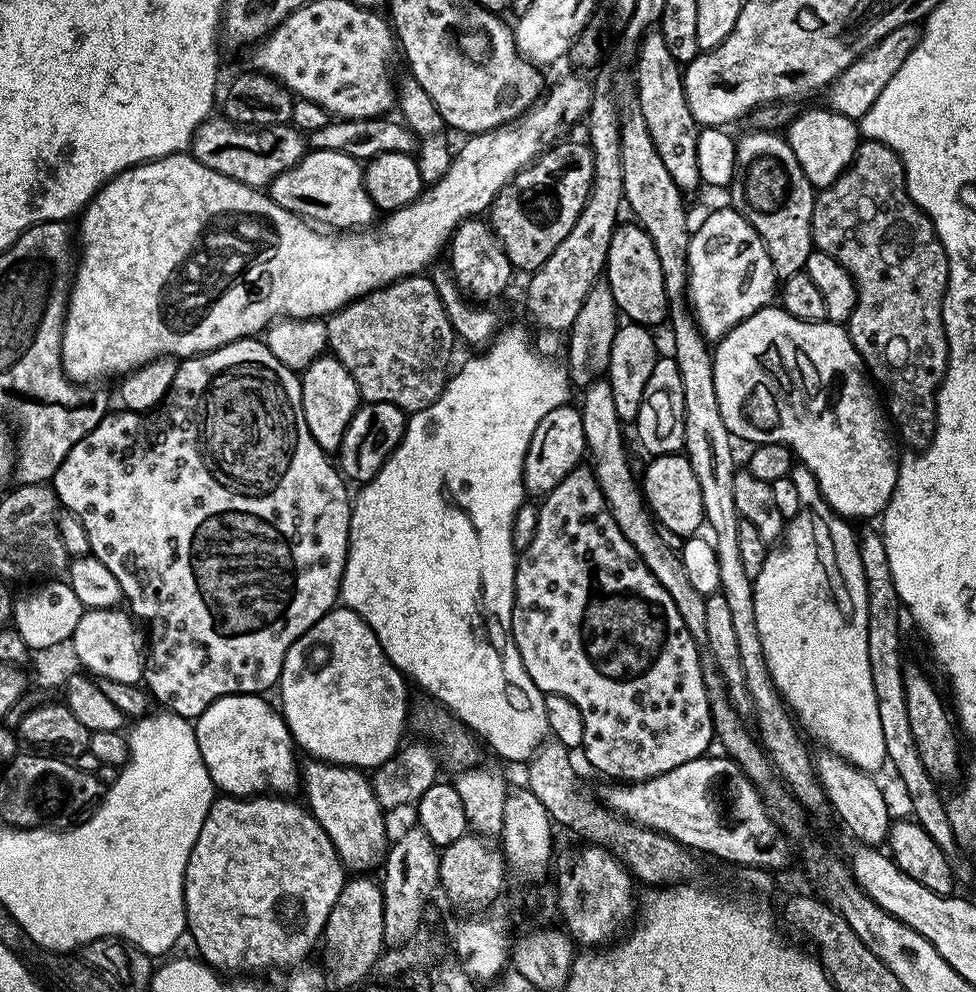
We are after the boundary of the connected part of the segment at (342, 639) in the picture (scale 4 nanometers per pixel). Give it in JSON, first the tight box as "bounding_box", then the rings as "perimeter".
{"bounding_box":[278,606,410,770],"perimeter":[[[337,606],[314,622],[314,626],[310,626],[310,630],[299,636],[290,650],[286,650],[278,681],[279,707],[293,741],[299,747],[301,744],[309,752],[309,757],[325,764],[342,764],[345,768],[375,770],[394,757],[401,747],[410,711],[406,686],[404,674],[389,663],[374,630],[370,630],[354,610]]]}

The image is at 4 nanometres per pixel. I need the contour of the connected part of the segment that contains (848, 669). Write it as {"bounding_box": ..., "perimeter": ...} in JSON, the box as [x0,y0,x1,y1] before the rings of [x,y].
{"bounding_box":[754,467,886,774],"perimeter":[[[793,467],[790,475],[794,486],[798,486],[800,512],[787,521],[782,543],[775,550],[769,551],[762,570],[754,578],[757,630],[761,636],[765,661],[768,664],[769,674],[772,676],[776,690],[782,697],[784,704],[790,709],[791,715],[798,718],[799,727],[805,733],[808,731],[814,739],[824,740],[823,747],[827,751],[842,757],[844,760],[849,760],[855,768],[861,768],[863,772],[876,774],[880,767],[885,767],[886,757],[882,725],[878,716],[878,702],[875,700],[874,681],[871,678],[870,658],[867,650],[867,586],[864,581],[862,562],[859,560],[859,548],[856,545],[857,533],[854,530],[852,532],[853,525],[845,517],[836,515],[832,507],[825,502],[823,494],[820,493],[818,482],[814,478],[814,474],[810,474],[808,468]]]}

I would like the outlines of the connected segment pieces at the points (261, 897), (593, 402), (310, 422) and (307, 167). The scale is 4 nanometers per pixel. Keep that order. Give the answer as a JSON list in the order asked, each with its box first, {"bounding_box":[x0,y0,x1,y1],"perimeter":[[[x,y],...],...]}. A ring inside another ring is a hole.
[{"bounding_box":[184,794,346,968],"perimeter":[[[261,794],[241,798],[221,795],[213,799],[212,808],[206,814],[206,822],[202,822],[202,830],[190,850],[190,858],[186,862],[184,875],[184,914],[186,928],[196,939],[196,948],[201,952],[203,963],[209,966],[225,964],[228,968],[260,968],[263,964],[292,964],[300,960],[324,935],[327,918],[331,908],[338,900],[346,881],[346,869],[340,862],[340,855],[334,850],[330,838],[322,830],[322,826],[312,817],[307,807],[291,804],[291,799],[281,798],[276,794]]]},{"bounding_box":[580,379,706,642],"perimeter":[[[597,379],[591,381],[583,391],[584,398],[580,402],[582,430],[586,434],[587,451],[590,453],[590,467],[596,476],[598,486],[602,490],[604,500],[608,503],[608,512],[614,518],[618,530],[634,546],[640,555],[640,561],[662,582],[666,594],[674,598],[674,606],[678,606],[678,614],[682,614],[682,622],[686,622],[686,630],[698,642],[706,638],[706,606],[704,596],[690,586],[684,573],[684,563],[680,560],[677,549],[671,548],[662,535],[653,515],[648,510],[641,485],[632,477],[632,468],[628,465],[628,456],[624,453],[624,432],[622,423],[615,412],[614,398],[609,381]]]},{"bounding_box":[300,354,362,453],"perimeter":[[[332,354],[319,356],[317,360],[310,362],[310,366],[300,376],[300,393],[302,414],[314,442],[318,442],[318,446],[326,453],[339,453],[343,434],[362,404],[360,391],[350,370],[346,370],[346,366]]]},{"bounding_box":[270,149,374,230],"perimeter":[[[330,149],[309,151],[290,170],[278,174],[270,185],[273,202],[309,221],[325,220],[336,230],[356,230],[368,226],[374,213],[372,199],[364,188],[361,161],[348,153]]]}]

